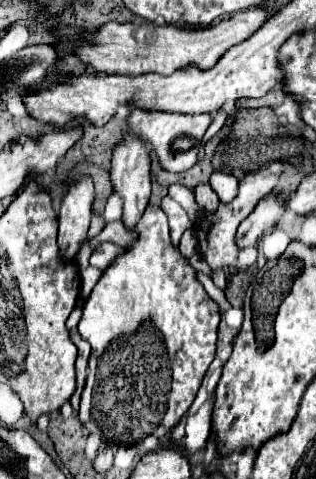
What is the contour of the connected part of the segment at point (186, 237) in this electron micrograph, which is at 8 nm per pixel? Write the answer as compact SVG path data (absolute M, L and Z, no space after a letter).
M187 229L183 233L183 237L181 237L181 249L183 249L183 257L185 259L189 259L189 257L193 257L197 253L197 237L193 235L191 229Z

